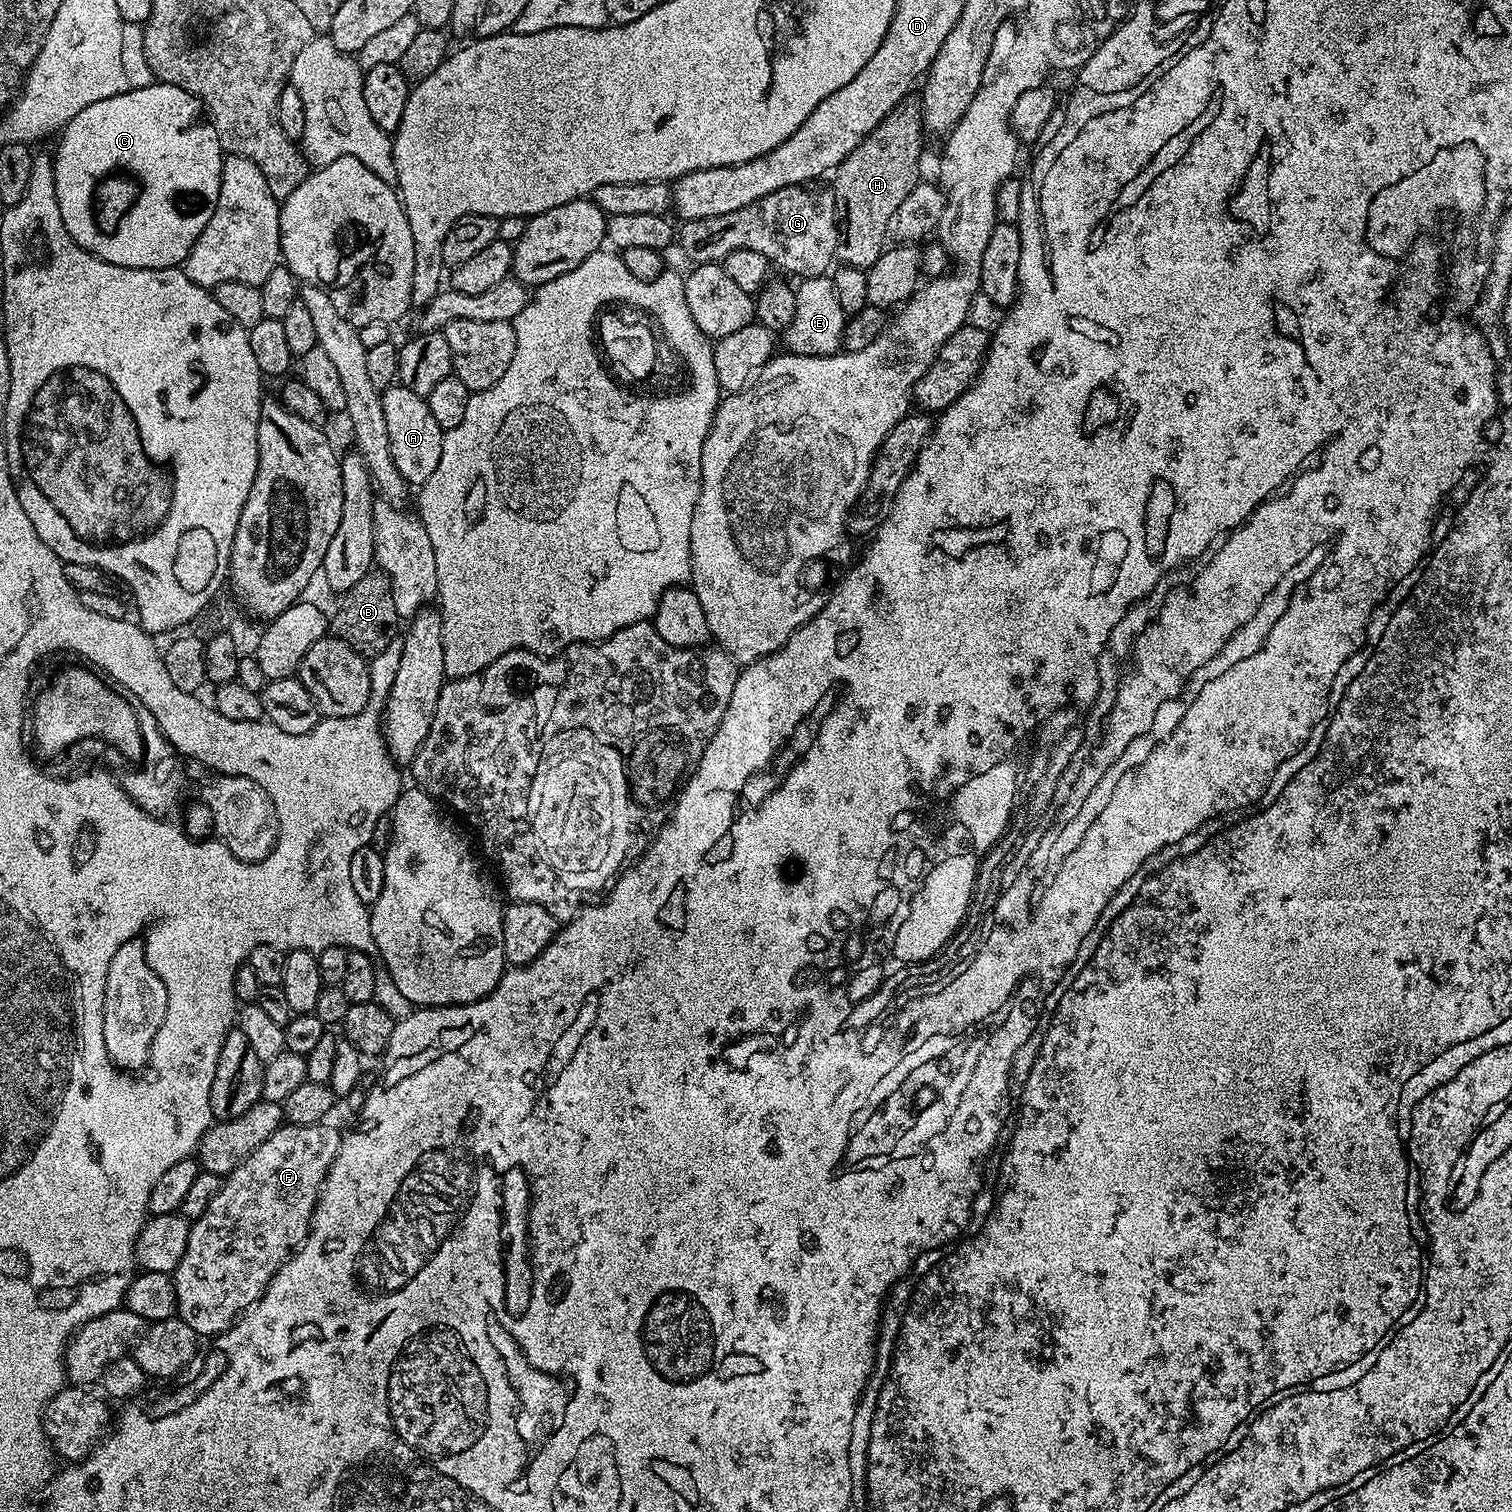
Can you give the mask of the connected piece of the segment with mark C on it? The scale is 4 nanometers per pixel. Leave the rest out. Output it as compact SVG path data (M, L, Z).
M155 82L145 88L131 88L122 94L114 94L114 98L102 98L102 102L94 102L94 106L86 106L82 114L78 114L59 133L60 141L56 144L56 152L52 156L54 170L54 190L58 198L58 210L62 210L62 222L70 234L70 238L82 250L110 262L114 266L127 268L175 268L183 265L190 254L194 242L198 242L198 234L206 230L206 222L210 222L210 214L214 214L214 206L218 202L218 190L222 182L222 170L226 153L220 149L218 134L211 123L192 124L196 120L198 101L186 90L178 86Z

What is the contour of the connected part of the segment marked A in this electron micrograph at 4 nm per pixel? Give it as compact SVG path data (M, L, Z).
M403 386L383 389L380 402L382 415L386 418L386 434L390 436L390 454L394 458L394 466L398 466L398 474L402 474L409 486L424 484L438 467L438 458L442 458L445 429L434 422L427 399L414 394L414 390Z

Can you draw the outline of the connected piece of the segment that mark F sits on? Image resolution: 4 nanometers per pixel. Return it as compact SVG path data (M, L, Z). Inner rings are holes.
M328 1122L285 1123L223 1177L220 1188L204 1212L191 1221L186 1252L170 1277L176 1295L176 1316L186 1322L186 1326L190 1326L197 1337L215 1338L227 1332L236 1323L240 1313L256 1303L272 1275L307 1233L312 1222L312 1212L316 1208L320 1183L340 1145L341 1129L331 1128L330 1125Z

